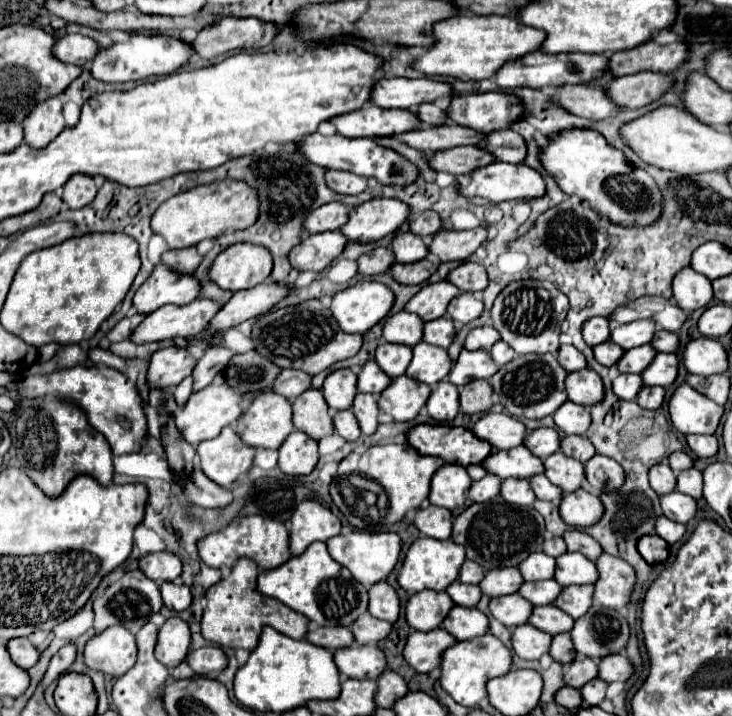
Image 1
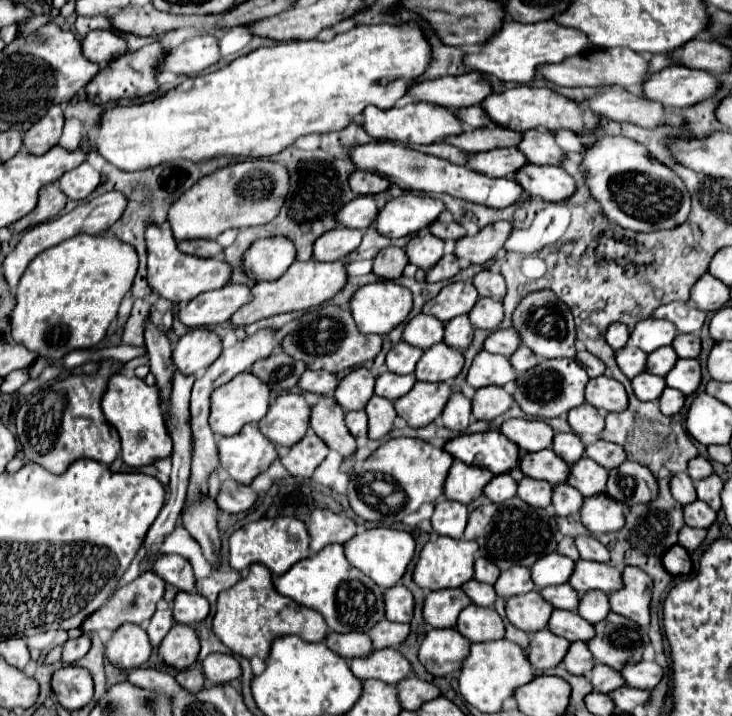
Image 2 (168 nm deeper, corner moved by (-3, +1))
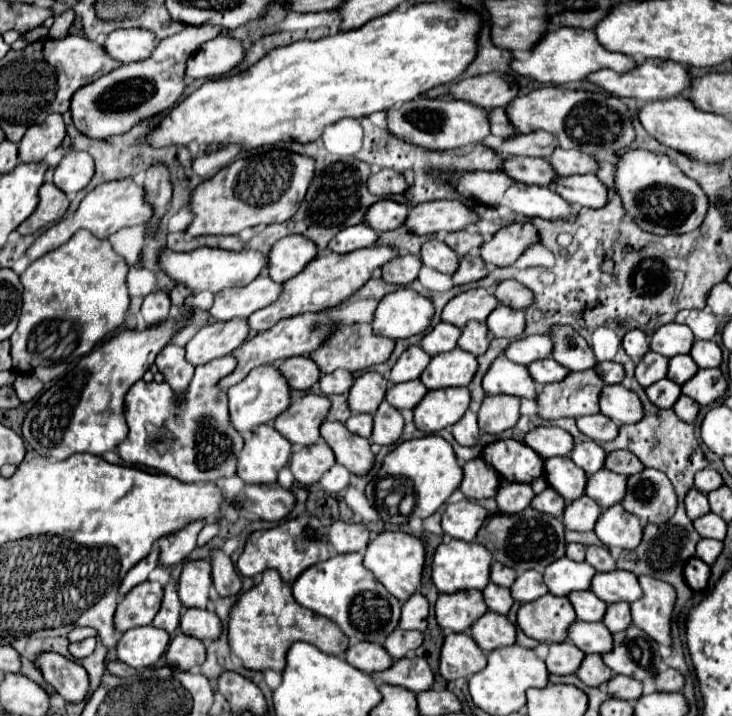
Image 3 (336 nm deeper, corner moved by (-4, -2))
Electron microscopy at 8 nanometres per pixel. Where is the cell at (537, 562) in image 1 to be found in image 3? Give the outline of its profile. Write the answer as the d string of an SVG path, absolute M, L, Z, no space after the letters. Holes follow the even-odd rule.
M561 558L545 568L543 580L553 596L565 596L573 590L587 590L595 572L597 570L587 562L573 562L569 558Z

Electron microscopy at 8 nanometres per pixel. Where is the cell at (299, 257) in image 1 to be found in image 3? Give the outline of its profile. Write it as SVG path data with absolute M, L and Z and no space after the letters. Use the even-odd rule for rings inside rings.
M357 224L357 226L349 226L345 230L341 230L333 242L329 242L329 250L331 252L337 252L337 254L349 254L353 250L359 250L359 248L367 248L367 246L373 246L375 240L377 240L377 232L373 232L369 226L365 224Z

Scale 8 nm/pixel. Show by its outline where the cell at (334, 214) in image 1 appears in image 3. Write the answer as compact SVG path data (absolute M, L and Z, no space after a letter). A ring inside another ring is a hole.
M385 198L385 200L379 200L373 206L369 206L369 210L365 212L365 222L375 232L387 232L387 230L399 228L403 224L405 216L407 216L407 206Z

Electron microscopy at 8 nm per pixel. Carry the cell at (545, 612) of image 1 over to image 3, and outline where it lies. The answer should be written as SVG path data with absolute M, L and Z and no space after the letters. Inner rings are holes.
M573 622L569 628L569 640L585 654L605 654L611 650L611 632L601 622Z

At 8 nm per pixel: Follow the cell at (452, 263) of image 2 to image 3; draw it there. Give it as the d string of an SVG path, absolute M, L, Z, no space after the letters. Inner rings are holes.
M471 250L463 258L459 258L459 266L457 266L457 270L453 272L451 278L453 278L453 284L459 286L459 284L469 284L469 282L481 280L483 276L487 276L485 264L479 258L479 252L477 250Z

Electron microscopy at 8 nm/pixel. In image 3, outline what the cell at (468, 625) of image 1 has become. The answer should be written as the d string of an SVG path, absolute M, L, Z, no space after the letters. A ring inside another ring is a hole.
M485 612L469 628L469 634L477 642L477 646L485 652L515 644L515 626L507 620L507 616L495 612Z

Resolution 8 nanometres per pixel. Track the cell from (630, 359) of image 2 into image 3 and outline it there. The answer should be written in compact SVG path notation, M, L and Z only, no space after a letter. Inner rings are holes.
M647 352L635 366L635 378L637 382L647 388L651 386L653 382L661 380L667 376L667 362L669 358L657 354L657 352Z

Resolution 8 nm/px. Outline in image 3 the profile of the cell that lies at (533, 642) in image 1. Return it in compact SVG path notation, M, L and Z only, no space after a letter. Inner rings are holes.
M555 642L549 646L549 656L545 658L549 674L573 674L585 654L577 650L575 644L571 642Z

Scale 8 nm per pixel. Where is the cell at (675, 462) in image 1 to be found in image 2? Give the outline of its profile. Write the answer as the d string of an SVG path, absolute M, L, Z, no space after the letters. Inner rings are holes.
M696 457L696 459L692 459L692 461L688 463L688 475L692 477L692 481L706 479L706 477L710 477L712 473L714 473L714 469L712 469L710 461L704 459L704 457Z

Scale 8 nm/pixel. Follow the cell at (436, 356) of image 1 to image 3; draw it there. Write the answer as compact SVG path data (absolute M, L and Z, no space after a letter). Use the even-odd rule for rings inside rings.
M453 348L449 352L431 358L429 366L421 374L421 382L429 390L467 386L475 372L477 372L477 358L465 350Z

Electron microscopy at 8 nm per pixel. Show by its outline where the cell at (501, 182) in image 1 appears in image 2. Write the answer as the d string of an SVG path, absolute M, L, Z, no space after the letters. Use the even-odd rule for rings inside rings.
M528 165L524 171L516 173L516 181L532 197L542 197L544 201L566 201L576 193L576 181L562 167Z

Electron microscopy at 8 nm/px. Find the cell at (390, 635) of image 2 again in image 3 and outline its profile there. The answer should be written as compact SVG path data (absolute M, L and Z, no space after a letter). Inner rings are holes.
M393 630L393 634L389 634L389 638L385 640L385 650L389 652L391 658L403 658L409 656L415 648L419 648L423 642L423 634L417 630Z

